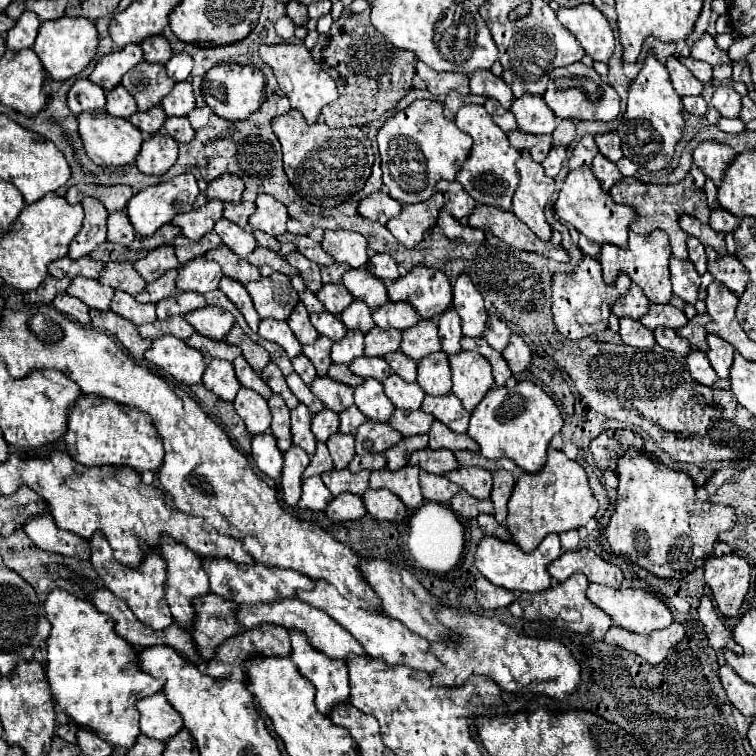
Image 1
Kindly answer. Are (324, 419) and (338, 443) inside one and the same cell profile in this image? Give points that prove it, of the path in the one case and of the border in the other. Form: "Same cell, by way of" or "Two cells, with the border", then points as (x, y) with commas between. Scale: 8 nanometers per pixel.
Two cells, with the border (326, 442), (332, 435), (334, 435), (334, 433), (339, 432)

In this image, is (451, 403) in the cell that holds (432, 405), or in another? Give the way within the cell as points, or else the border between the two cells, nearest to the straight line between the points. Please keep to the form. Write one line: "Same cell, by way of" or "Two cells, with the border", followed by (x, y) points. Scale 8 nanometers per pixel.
Same cell, by way of (433, 402)

